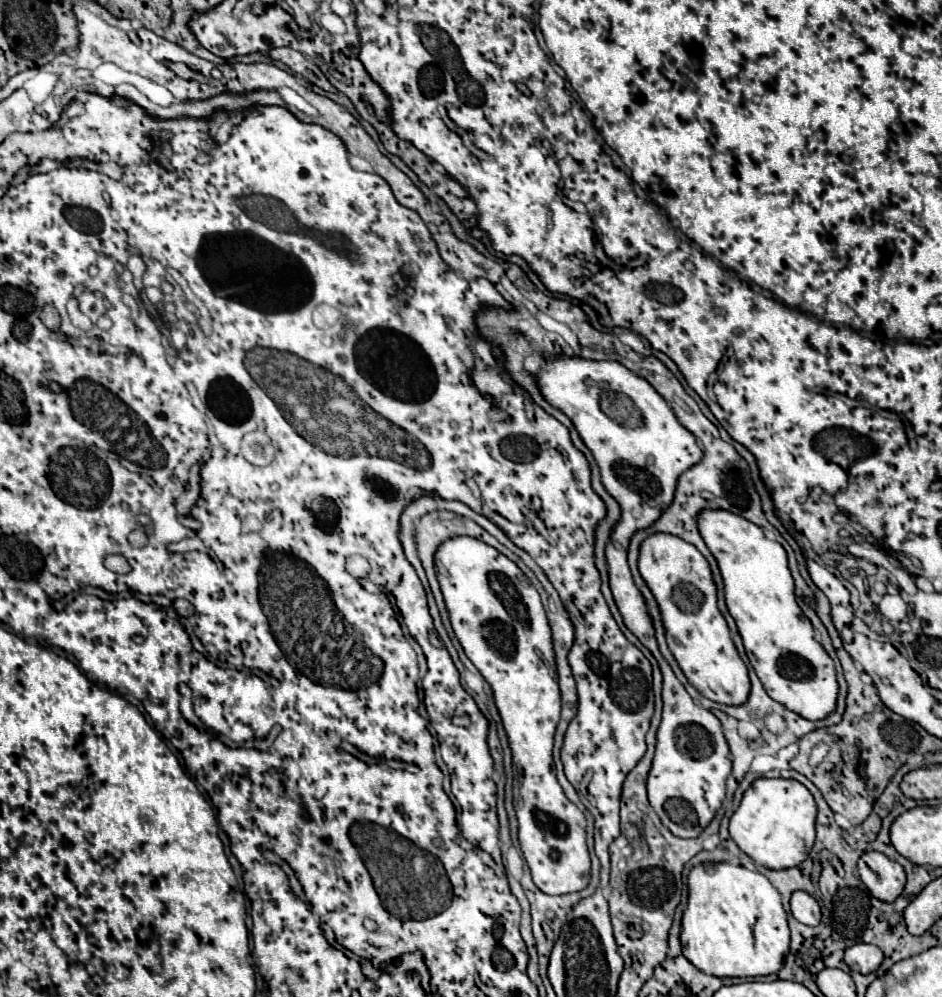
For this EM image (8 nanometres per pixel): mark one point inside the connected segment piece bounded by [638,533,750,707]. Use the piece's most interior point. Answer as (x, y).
(679, 576)

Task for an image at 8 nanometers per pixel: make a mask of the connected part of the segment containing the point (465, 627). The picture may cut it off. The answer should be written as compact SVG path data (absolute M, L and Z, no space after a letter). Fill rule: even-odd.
M454 537L454 541L446 541L446 545L438 549L434 563L436 563L436 575L444 593L444 601L450 613L454 633L460 645L464 647L468 659L490 683L494 691L494 703L500 711L504 729L508 733L508 741L512 749L512 765L514 765L514 809L520 823L518 839L520 839L524 859L530 867L532 881L546 895L564 895L564 893L582 891L590 883L586 817L574 803L566 799L554 775L552 745L554 745L554 731L560 721L560 689L558 689L558 679L552 673L552 667L556 667L552 631L550 631L540 595L530 585L526 575L516 567L516 563L512 563L508 557L498 553L494 547L482 545L482 541L474 541L472 537ZM492 621L510 625L514 631L514 637L508 637L508 639L504 637L504 643L492 643L490 637L484 637L486 635L484 627Z

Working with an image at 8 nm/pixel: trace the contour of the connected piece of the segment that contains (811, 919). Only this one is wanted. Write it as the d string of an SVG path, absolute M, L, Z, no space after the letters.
M796 891L796 893L792 895L792 899L790 899L790 907L792 907L792 915L794 915L800 923L810 925L810 927L814 927L814 925L820 923L820 917L822 917L820 905L818 905L818 901L816 901L814 897L810 897L808 893Z

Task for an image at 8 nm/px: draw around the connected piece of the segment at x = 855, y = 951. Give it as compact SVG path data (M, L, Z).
M866 943L852 945L850 949L846 949L846 957L844 957L850 971L858 971L862 975L876 971L882 965L882 959L884 953L876 945L866 945Z

